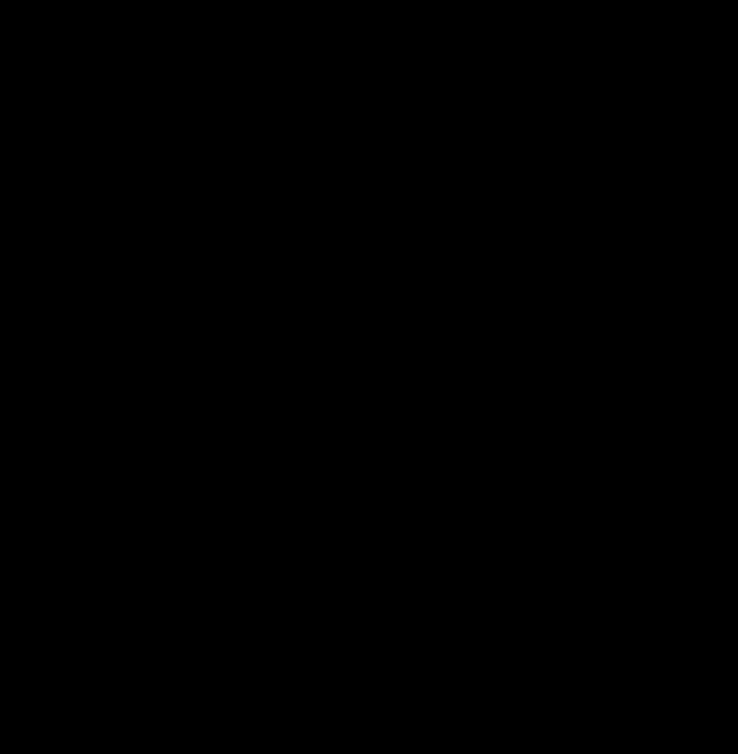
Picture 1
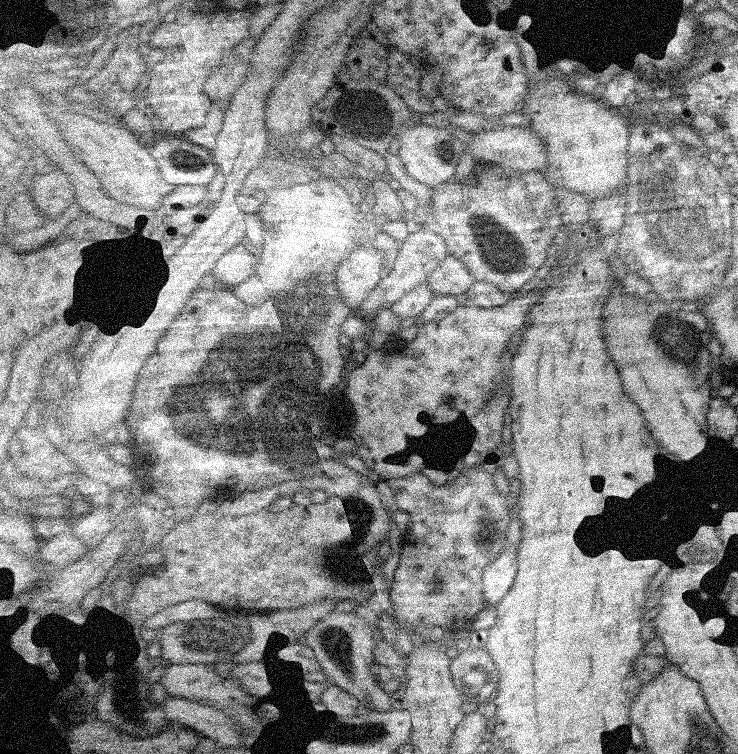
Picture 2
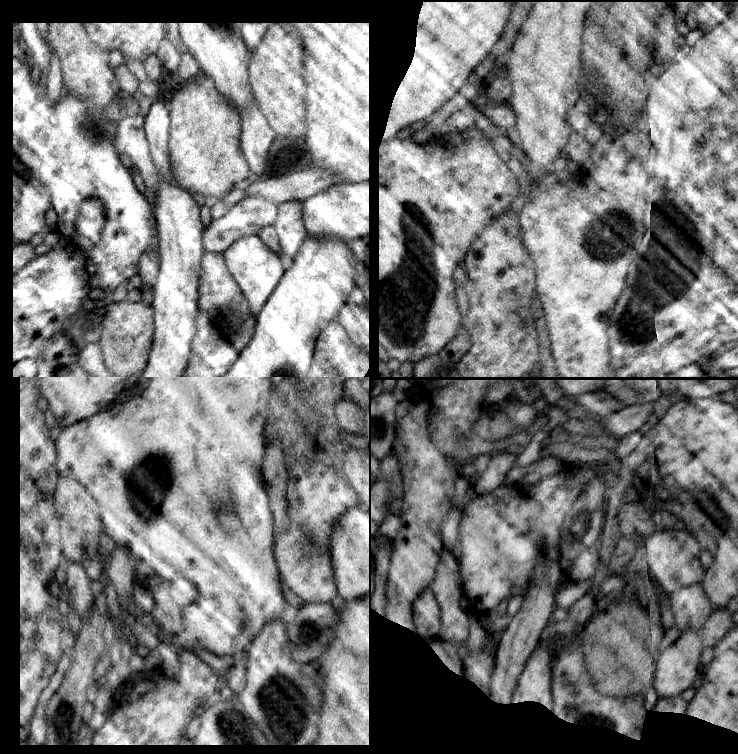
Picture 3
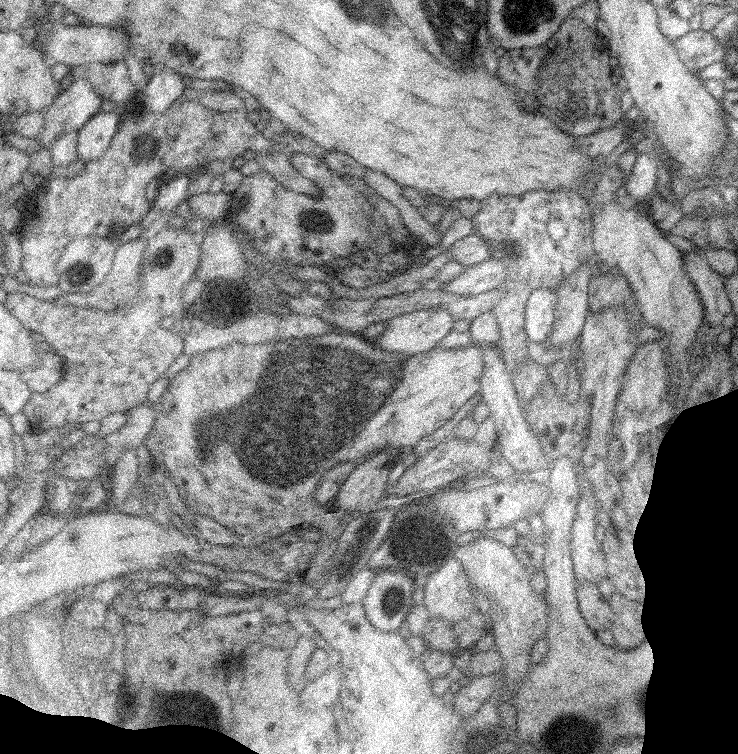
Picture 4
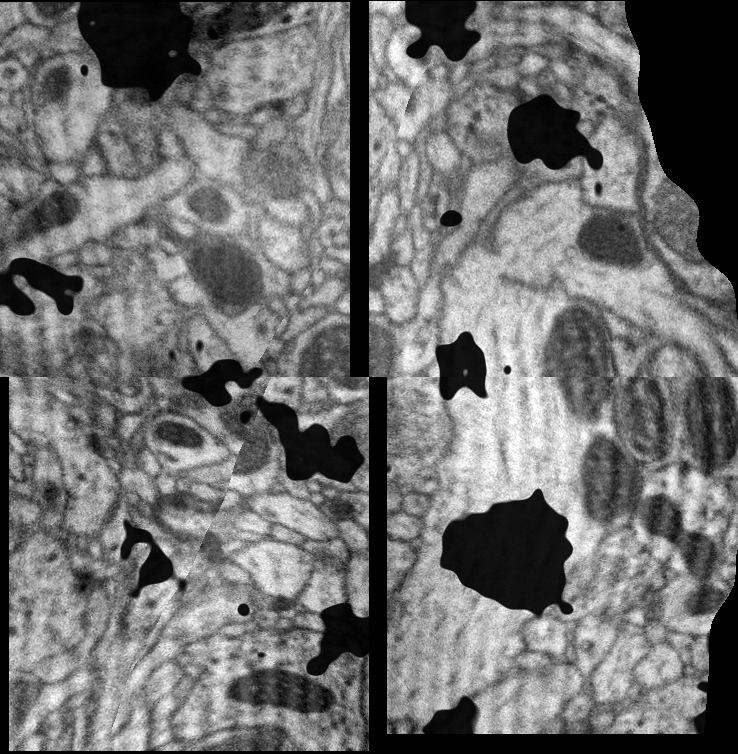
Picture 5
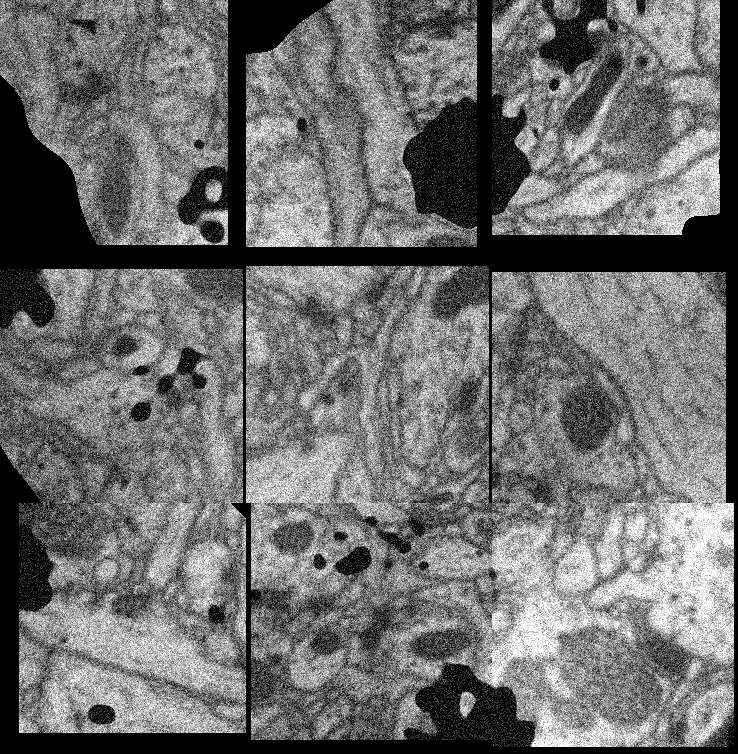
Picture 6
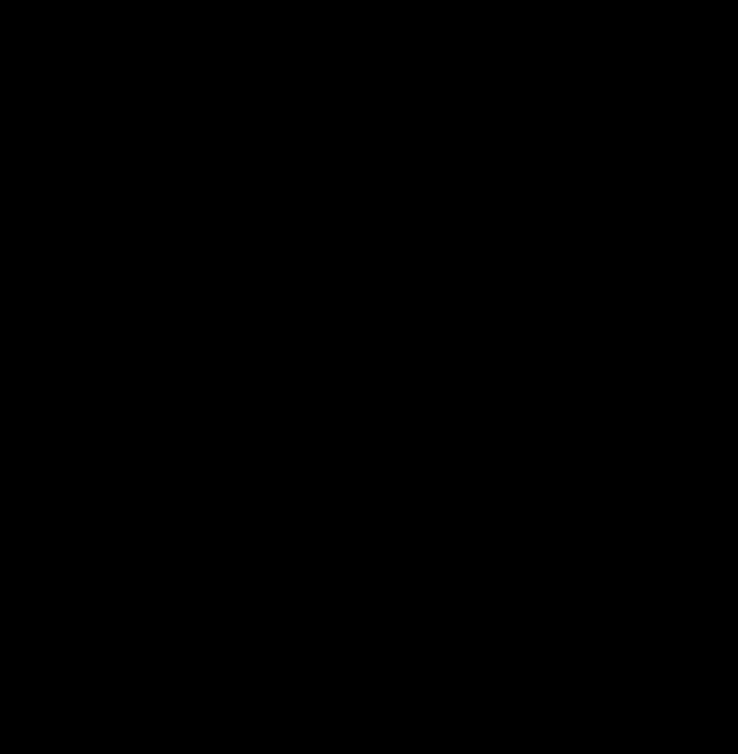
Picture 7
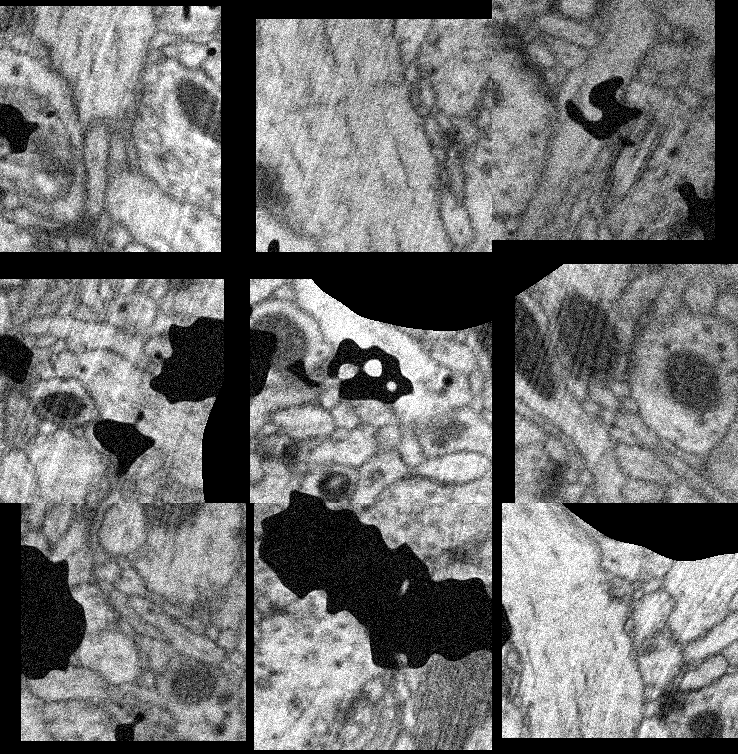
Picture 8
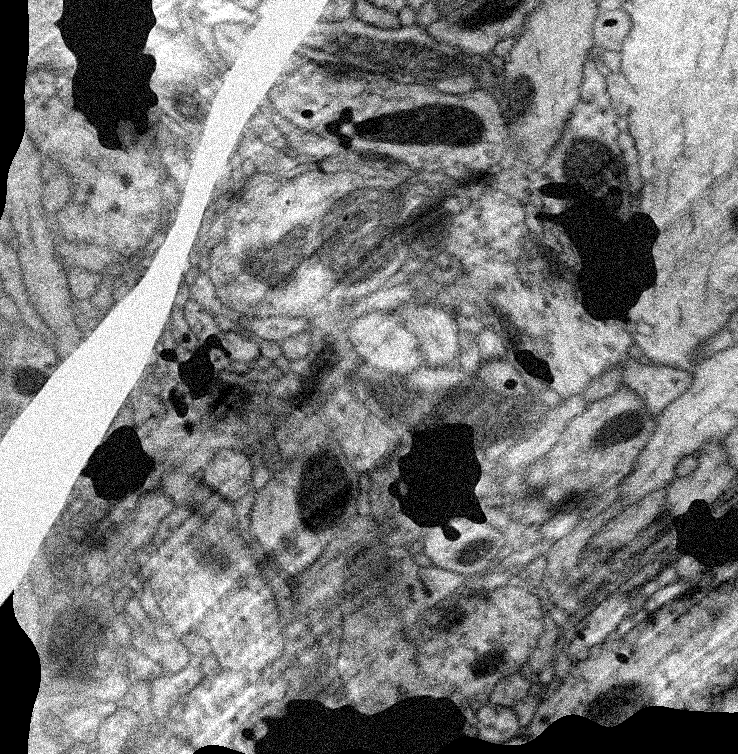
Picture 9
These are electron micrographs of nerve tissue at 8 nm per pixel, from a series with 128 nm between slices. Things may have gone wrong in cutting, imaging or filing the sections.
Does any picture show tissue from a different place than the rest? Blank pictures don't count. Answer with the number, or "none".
3

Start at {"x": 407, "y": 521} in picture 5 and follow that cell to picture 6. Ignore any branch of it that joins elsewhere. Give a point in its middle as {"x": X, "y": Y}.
{"x": 408, "y": 712}

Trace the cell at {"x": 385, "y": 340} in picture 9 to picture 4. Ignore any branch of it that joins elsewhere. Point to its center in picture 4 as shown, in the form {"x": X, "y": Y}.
{"x": 414, "y": 334}

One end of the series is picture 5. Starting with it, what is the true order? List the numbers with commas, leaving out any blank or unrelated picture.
5, 4, 8, 2, 6, 9

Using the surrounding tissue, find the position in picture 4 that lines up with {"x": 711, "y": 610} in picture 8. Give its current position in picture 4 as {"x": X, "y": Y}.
{"x": 35, "y": 102}

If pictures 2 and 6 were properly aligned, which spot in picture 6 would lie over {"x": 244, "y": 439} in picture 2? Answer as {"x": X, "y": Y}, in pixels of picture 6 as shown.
{"x": 586, "y": 715}

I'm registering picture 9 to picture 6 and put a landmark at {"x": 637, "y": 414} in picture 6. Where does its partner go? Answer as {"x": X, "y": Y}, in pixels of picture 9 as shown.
{"x": 639, "y": 144}

